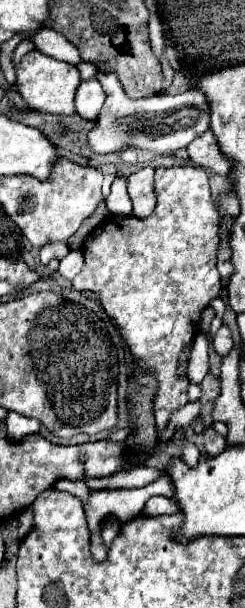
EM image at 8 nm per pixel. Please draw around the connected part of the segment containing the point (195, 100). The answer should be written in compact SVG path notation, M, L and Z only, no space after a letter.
M98 73L98 81L112 81L112 93L108 93L94 127L88 131L88 145L94 153L122 153L130 147L158 155L174 153L208 129L208 103L200 91L188 89L180 95L160 93L146 99L130 99L116 75Z

